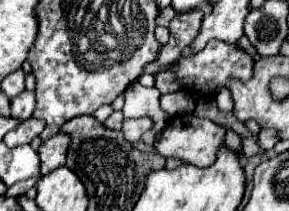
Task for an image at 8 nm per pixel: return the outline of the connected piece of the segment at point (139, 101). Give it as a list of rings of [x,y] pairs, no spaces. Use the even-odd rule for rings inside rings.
[[[133,83],[133,85],[125,91],[123,115],[125,115],[125,117],[151,117],[151,121],[155,124],[153,129],[142,136],[142,141],[149,146],[155,142],[156,134],[167,125],[167,123],[165,123],[167,113],[161,111],[161,107],[159,107],[159,97],[161,97],[161,93],[159,93],[155,87],[147,89],[147,87],[139,85],[139,83]]]

